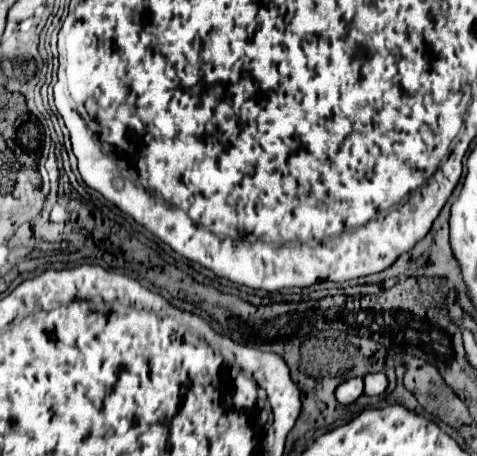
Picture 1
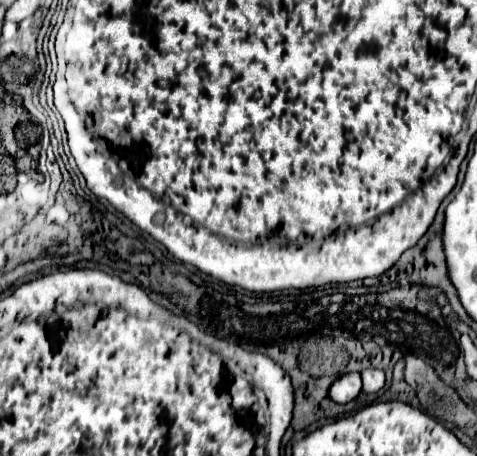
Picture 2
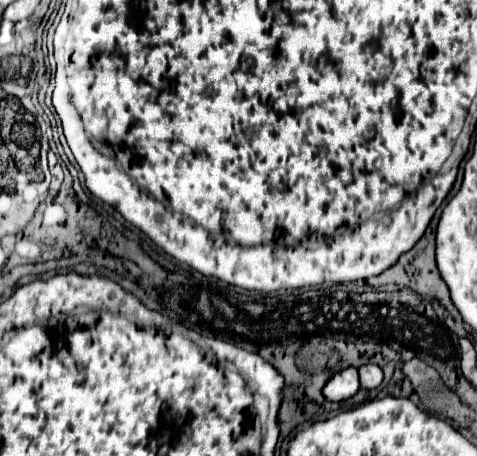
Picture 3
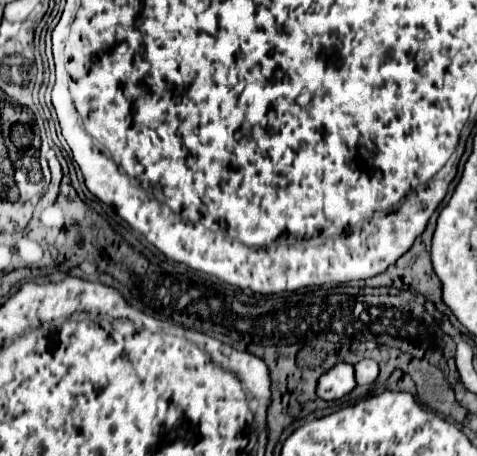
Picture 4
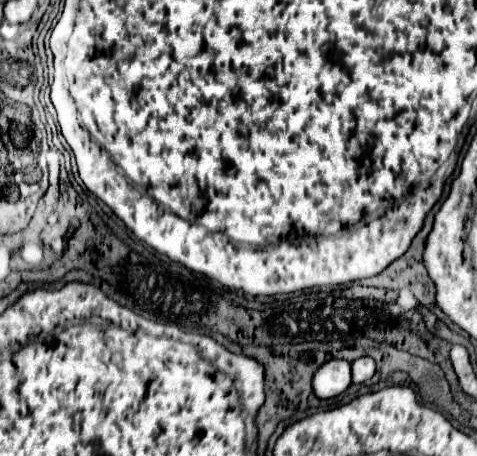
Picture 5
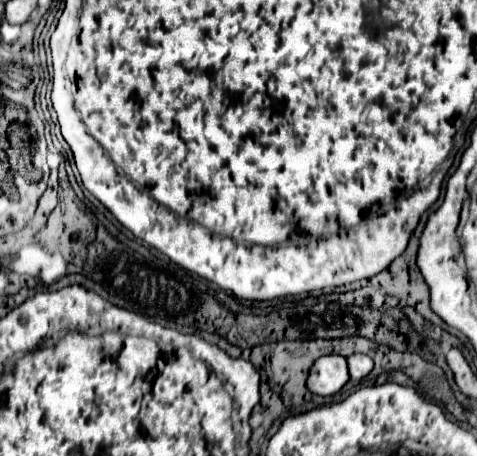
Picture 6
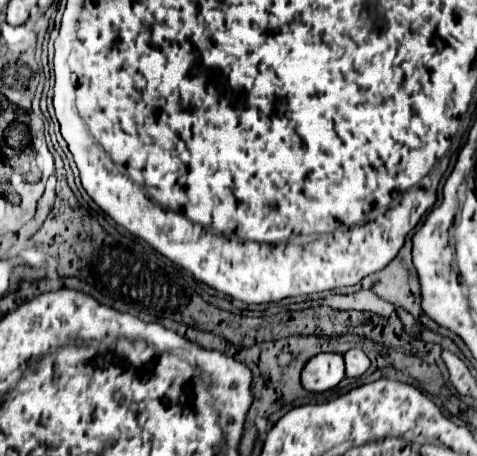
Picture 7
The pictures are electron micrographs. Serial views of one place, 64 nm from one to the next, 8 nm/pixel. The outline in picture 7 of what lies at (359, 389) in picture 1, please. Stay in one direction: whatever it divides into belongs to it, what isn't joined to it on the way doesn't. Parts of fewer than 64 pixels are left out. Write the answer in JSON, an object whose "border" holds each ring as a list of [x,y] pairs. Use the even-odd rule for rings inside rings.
{"border":[[[316,354],[302,370],[302,386],[312,392],[334,388],[344,378],[344,360],[340,354]]]}

